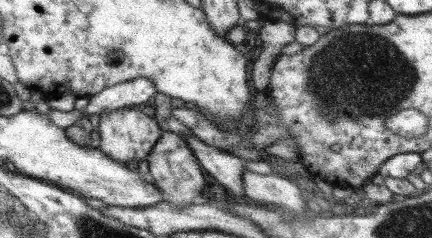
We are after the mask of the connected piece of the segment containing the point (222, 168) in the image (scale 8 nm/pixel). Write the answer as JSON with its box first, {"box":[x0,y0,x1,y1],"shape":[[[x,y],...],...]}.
{"box":[184,134,246,198],"shape":[[[192,134],[184,135],[184,141],[188,143],[190,151],[196,157],[196,161],[204,173],[210,174],[220,186],[230,190],[236,198],[244,198],[242,172],[246,160],[232,155],[226,150],[212,148]]]}

